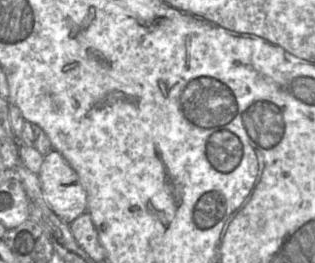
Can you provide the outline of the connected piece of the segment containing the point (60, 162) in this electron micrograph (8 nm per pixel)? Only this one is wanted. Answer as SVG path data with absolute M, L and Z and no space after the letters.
M52 149L37 174L43 197L54 213L70 224L87 211L87 193L64 156Z

